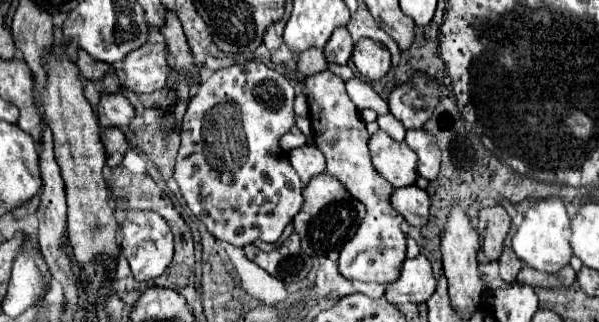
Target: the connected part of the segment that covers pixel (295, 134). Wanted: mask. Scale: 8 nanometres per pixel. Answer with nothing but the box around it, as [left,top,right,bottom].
[279,126,305,152]

